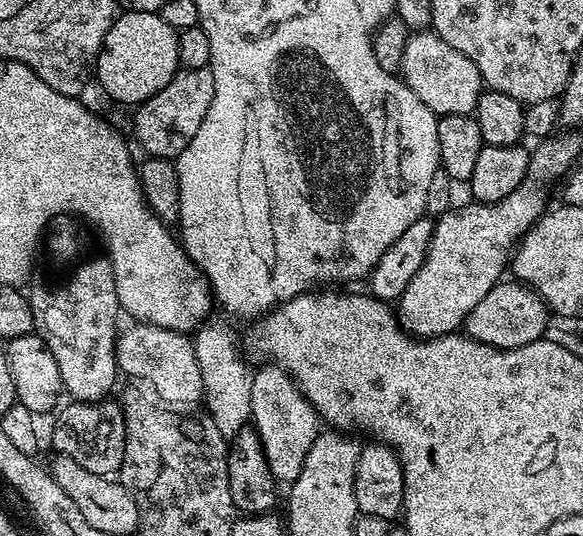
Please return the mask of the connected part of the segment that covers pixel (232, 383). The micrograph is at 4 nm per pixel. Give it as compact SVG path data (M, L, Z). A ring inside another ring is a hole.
M207 321L199 325L192 338L196 360L200 364L200 380L204 395L204 407L209 421L220 428L222 437L233 440L247 423L252 412L252 380L255 371L244 359L238 358L238 346L234 343L234 330L226 322Z

